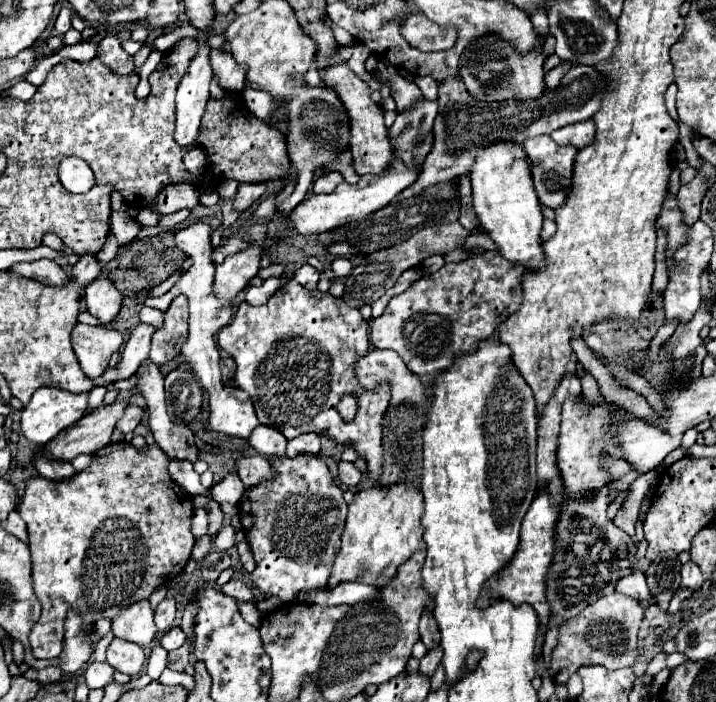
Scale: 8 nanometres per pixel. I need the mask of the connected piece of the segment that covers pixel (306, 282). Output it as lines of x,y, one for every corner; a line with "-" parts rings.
303,264
297,272
295,272
295,276
293,276
301,286
305,286
305,288
317,288
317,282
319,282
319,272
311,266
311,264

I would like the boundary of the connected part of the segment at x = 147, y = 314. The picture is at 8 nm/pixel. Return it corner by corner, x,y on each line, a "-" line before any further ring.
143,306
139,312
141,322
152,325
159,330
164,324
164,312
148,306

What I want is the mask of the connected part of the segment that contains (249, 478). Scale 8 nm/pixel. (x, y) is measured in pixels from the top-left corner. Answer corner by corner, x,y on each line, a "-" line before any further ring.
243,458
237,464
237,474
241,478
241,482
245,484
245,488
253,488
265,480
273,480
275,478
275,470
271,466
269,460
261,460
257,458

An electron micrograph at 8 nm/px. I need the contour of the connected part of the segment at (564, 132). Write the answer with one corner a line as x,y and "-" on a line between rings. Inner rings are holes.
585,120
585,122
577,122
577,124
569,124
569,126
563,126
559,130
555,130
551,134
551,138
565,146
565,144
571,144
575,148
585,148
589,144
593,144
595,140
595,122
593,120

